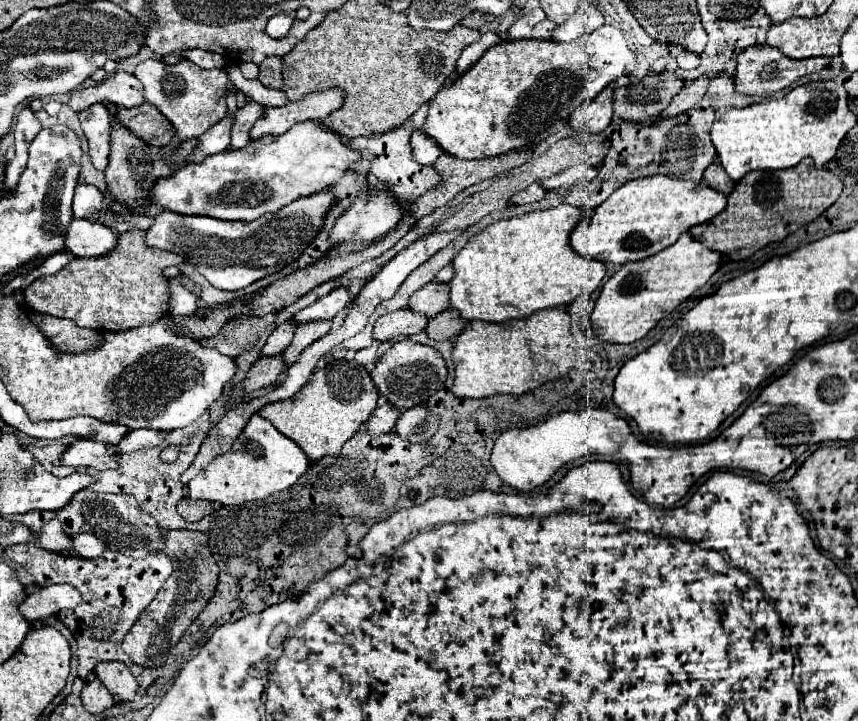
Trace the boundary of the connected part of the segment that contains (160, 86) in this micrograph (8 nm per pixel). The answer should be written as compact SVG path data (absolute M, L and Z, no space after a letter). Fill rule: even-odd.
M146 59L136 65L134 75L144 85L146 101L152 103L166 119L170 119L176 129L174 141L162 149L164 157L170 155L180 141L200 137L226 115L224 93L232 87L232 83L228 81L224 69L200 69L188 59L182 59L176 65L166 65L162 59Z

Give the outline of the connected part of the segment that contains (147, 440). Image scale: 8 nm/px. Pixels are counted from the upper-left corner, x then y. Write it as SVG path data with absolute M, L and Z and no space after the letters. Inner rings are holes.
M138 429L138 431L130 431L126 435L126 439L122 439L122 443L118 443L118 447L112 447L112 451L116 451L116 453L130 453L130 451L138 451L138 449L160 445L162 439L164 439L164 431Z

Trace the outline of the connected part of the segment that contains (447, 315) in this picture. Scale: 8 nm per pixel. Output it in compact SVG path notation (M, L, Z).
M446 309L440 315L430 317L426 325L428 337L436 341L454 339L462 329L464 329L464 321L460 323L460 313L456 309Z

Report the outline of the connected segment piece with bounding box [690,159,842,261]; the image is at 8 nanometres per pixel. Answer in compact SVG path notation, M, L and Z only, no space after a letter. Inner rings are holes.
M802 159L790 169L752 171L744 175L728 195L726 211L702 227L692 227L690 235L694 235L704 247L718 251L732 261L742 261L752 257L764 245L784 239L822 215L840 193L842 181L826 169L816 169L812 159Z

